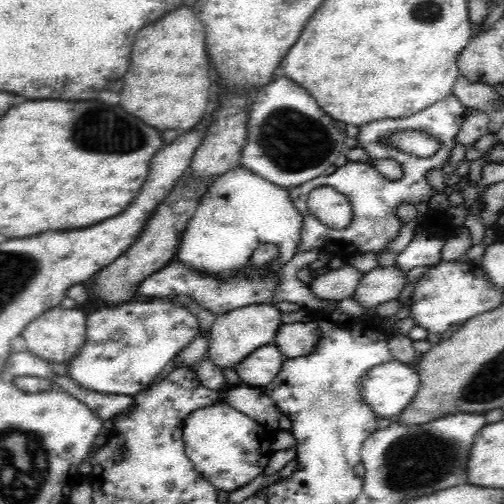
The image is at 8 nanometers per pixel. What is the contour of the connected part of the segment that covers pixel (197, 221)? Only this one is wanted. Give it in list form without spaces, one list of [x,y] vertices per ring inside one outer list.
[[[236,167],[210,182],[208,192],[200,198],[196,212],[192,215],[180,238],[180,244],[173,260],[202,274],[228,277],[234,275],[238,270],[245,270],[248,267],[250,256],[258,245],[276,245],[278,260],[274,262],[274,267],[281,268],[297,252],[302,221],[303,216],[292,204],[289,192],[271,182],[266,182],[264,178],[260,178],[256,174],[250,174],[247,168]]]

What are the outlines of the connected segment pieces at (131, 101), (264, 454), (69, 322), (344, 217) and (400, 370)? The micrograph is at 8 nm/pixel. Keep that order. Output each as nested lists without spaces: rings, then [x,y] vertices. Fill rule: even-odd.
[[[188,6],[146,26],[132,46],[132,64],[124,74],[130,94],[120,94],[120,106],[156,130],[190,130],[208,108],[212,88],[204,28]]]
[[[214,403],[193,410],[183,422],[185,453],[194,469],[208,479],[216,490],[231,493],[246,486],[264,472],[269,463],[273,453],[269,447],[272,440],[270,431],[228,403]]]
[[[60,305],[44,311],[21,332],[28,350],[46,362],[66,363],[83,347],[87,314],[78,309],[66,309]]]
[[[330,186],[312,189],[307,205],[308,212],[328,228],[344,230],[352,222],[350,201]]]
[[[380,363],[360,378],[364,404],[379,418],[395,419],[416,398],[420,379],[412,364]]]

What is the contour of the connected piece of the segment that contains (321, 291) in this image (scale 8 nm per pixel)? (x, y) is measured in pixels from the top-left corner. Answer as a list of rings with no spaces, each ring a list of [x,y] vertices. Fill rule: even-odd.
[[[346,264],[318,275],[309,287],[312,294],[320,300],[344,300],[353,295],[362,277],[361,272]]]

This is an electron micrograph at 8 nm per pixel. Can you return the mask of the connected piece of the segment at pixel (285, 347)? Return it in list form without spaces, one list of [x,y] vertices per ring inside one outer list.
[[[306,320],[282,324],[274,336],[273,343],[282,355],[294,359],[312,354],[320,338],[322,331],[318,329],[318,325],[313,320]]]

